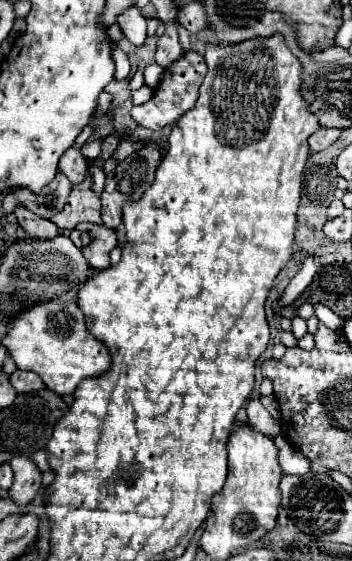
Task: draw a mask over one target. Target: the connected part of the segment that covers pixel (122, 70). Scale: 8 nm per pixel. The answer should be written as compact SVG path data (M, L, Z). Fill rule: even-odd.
M111 46L111 56L115 60L115 78L117 80L127 78L127 74L129 74L129 58L127 58L127 54L121 48Z

